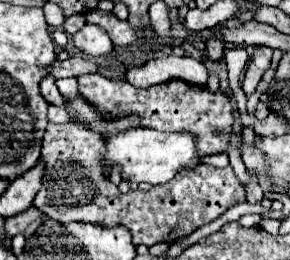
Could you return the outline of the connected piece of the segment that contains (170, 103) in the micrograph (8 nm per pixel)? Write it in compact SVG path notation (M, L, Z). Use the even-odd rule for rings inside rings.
M100 73L78 77L80 95L100 113L108 115L108 121L118 117L138 115L140 127L156 129L156 131L186 131L194 133L200 157L224 153L232 135L234 115L230 95L224 91L208 91L206 87L188 85L180 79L172 79L162 85L154 85L150 89L132 87L128 81L112 81ZM122 113L122 115L120 115Z

